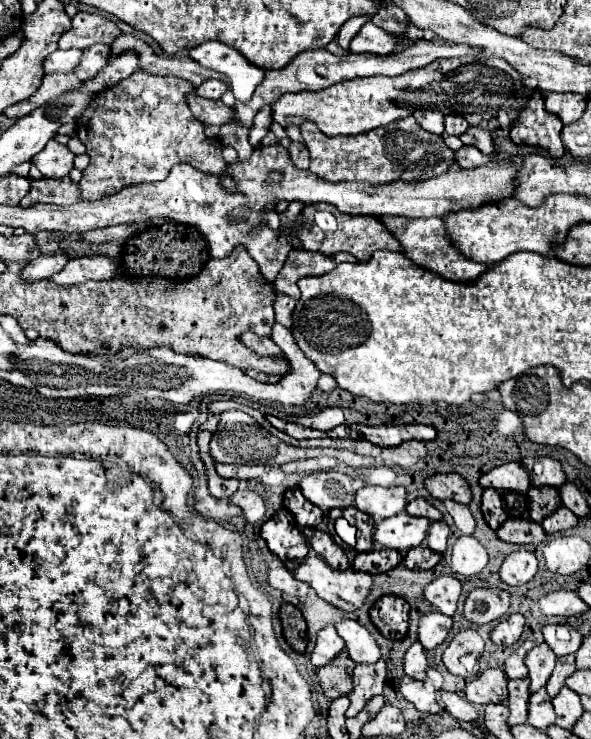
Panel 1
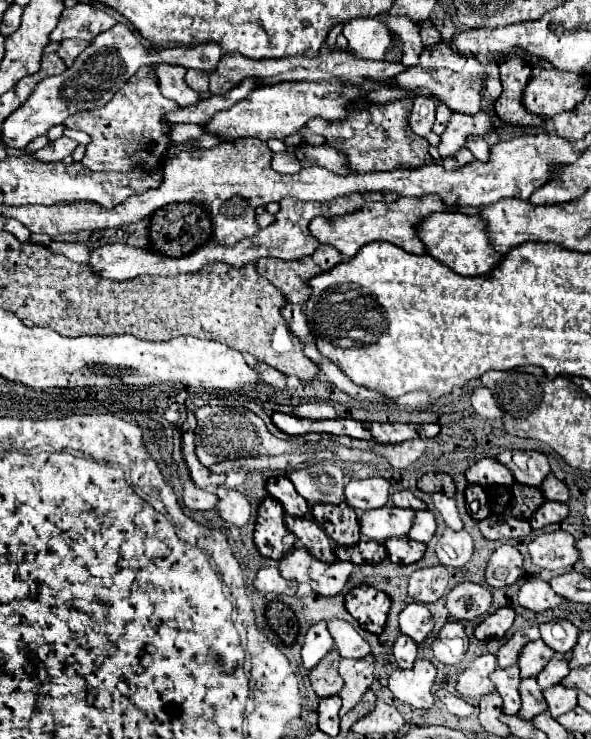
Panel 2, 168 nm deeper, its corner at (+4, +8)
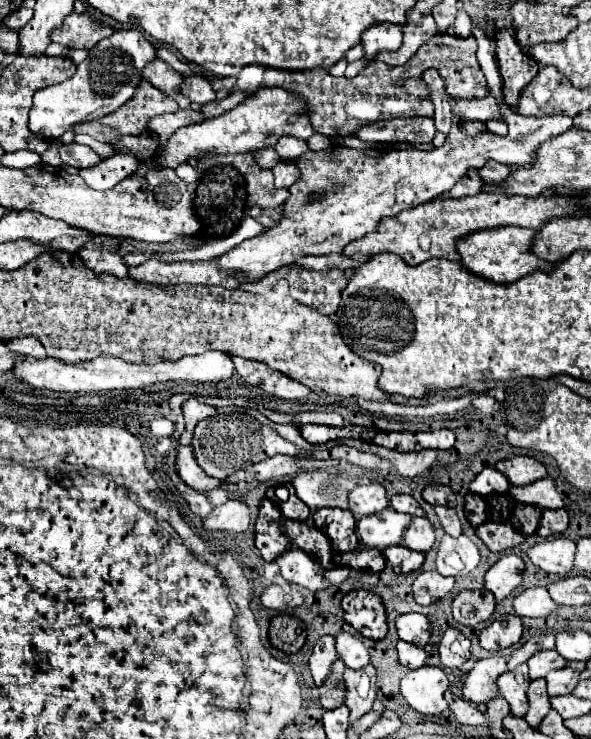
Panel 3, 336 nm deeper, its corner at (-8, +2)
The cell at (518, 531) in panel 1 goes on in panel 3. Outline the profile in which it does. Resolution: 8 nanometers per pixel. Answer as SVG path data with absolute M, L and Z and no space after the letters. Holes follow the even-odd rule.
M496 522L480 524L476 528L476 536L492 552L500 552L500 550L506 550L506 548L514 548L514 546L518 546L518 544L524 542L524 536L516 534L516 530L512 530L512 526L508 526L508 524L496 524Z

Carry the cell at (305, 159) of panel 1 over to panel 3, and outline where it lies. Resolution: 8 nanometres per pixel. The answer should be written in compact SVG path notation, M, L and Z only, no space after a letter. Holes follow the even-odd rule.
M278 162L272 168L272 174L274 174L276 188L288 188L296 182L296 178L300 178L300 170L296 170L296 166L288 162Z

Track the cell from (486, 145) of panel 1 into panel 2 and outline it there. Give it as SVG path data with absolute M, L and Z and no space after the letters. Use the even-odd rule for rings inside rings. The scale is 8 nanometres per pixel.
M468 136L466 148L476 156L476 160L488 160L488 142L482 136Z

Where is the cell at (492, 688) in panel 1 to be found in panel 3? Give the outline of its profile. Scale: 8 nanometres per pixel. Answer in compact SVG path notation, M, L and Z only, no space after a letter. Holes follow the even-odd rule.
M490 656L490 658L478 660L464 682L464 688L462 688L464 700L474 704L486 704L492 698L496 698L498 696L496 680L506 670L508 670L506 658L502 656Z

